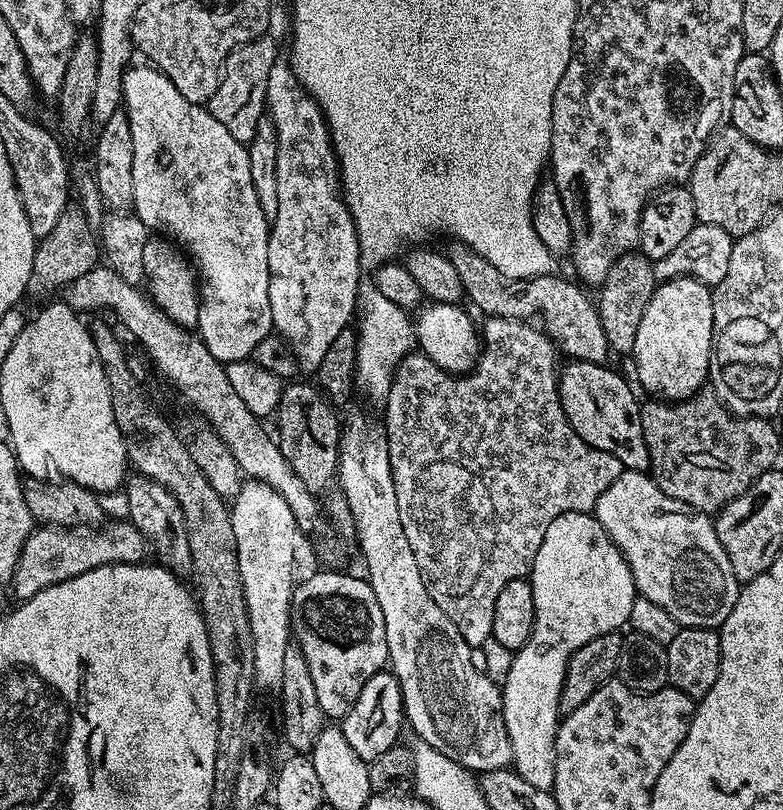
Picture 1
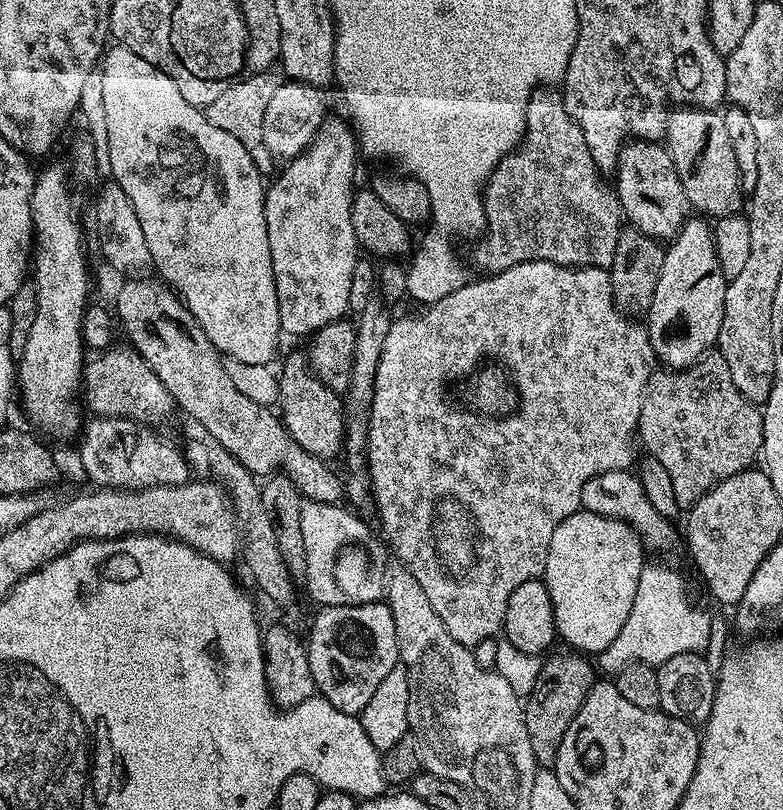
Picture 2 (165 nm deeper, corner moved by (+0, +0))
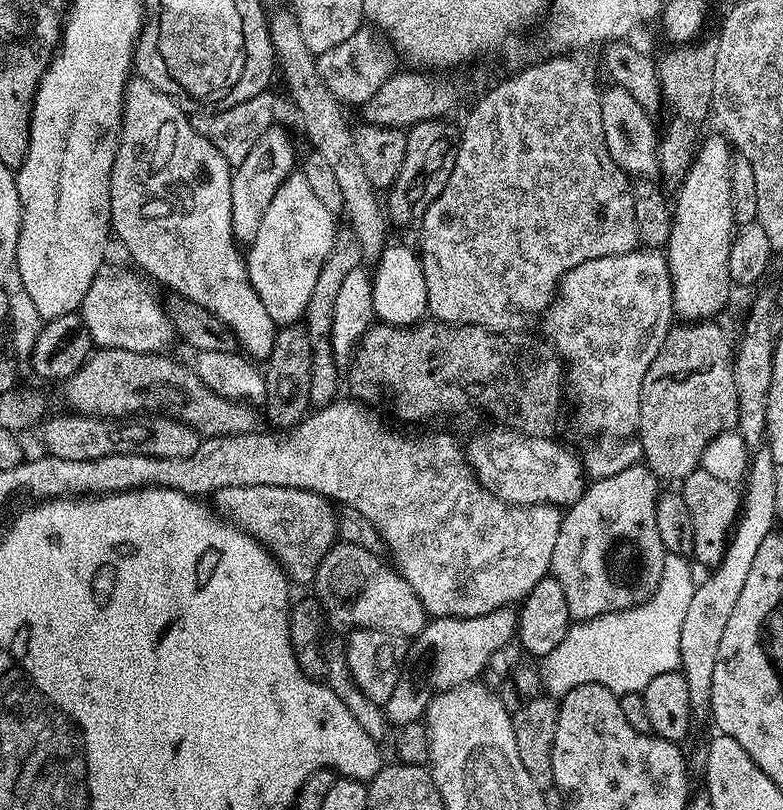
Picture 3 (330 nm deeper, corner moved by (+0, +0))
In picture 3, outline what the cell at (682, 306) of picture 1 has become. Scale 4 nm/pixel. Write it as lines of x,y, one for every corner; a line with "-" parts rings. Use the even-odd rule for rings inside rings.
723,135
708,136
699,141
692,164
684,175
674,196
672,229
666,245
668,269
672,279
672,311
684,322
708,322
728,304
728,295
734,291
730,278
730,246
738,227
730,198
730,166
734,152

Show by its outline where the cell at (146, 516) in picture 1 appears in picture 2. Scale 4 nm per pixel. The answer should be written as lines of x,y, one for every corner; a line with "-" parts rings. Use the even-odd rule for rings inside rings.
118,416
107,418
92,418
82,428
80,440
80,464
84,472
93,480
93,485
100,488
119,488
131,490
133,488
153,488
154,486
182,486
190,479
188,460
168,440
158,436
157,431
145,431
135,420
126,420

